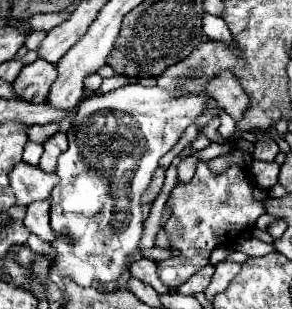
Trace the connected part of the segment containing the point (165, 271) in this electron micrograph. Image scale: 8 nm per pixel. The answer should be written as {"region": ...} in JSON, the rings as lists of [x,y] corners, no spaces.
{"region":[[[204,161],[198,163],[190,183],[174,187],[168,199],[174,213],[166,223],[166,235],[172,249],[180,249],[180,257],[158,263],[158,277],[168,287],[174,289],[186,283],[194,273],[210,263],[210,253],[214,247],[228,245],[228,241],[238,239],[244,231],[254,227],[256,219],[264,213],[264,205],[254,199],[252,189],[252,181],[242,167],[232,165],[226,173],[214,177]]]}

